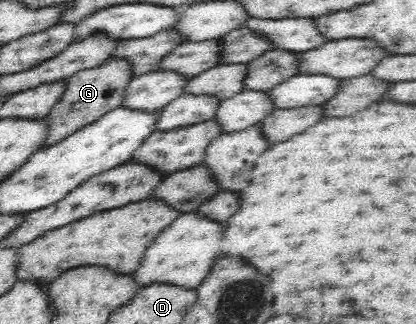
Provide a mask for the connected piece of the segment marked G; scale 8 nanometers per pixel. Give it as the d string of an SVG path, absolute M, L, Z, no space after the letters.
M111 58L97 68L82 70L70 76L61 100L46 116L48 135L44 140L44 146L48 147L61 142L85 125L99 120L106 112L121 107L127 85L134 78L131 65L122 58Z

